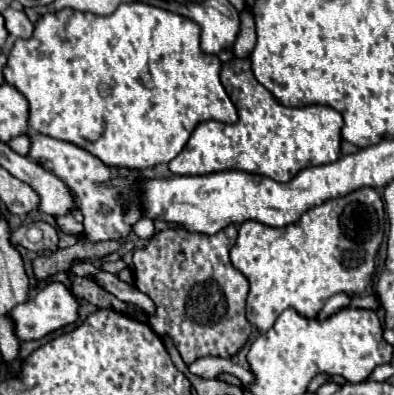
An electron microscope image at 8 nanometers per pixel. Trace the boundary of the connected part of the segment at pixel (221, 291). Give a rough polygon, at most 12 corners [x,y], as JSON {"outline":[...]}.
{"outline":[[176,226],[134,252],[150,326],[186,364],[252,334],[238,230]]}

